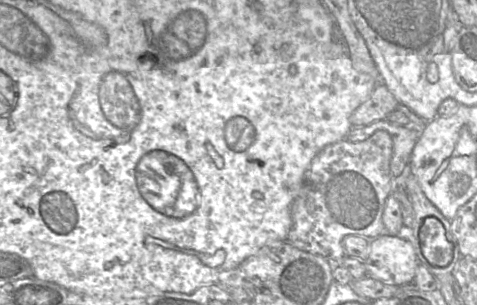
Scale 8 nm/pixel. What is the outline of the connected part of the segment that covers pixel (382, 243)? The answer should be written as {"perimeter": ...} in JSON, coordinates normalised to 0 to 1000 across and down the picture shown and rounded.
{"perimeter":[[[820,770],[782,784],[763,859],[774,905],[822,934],[864,931],[876,869],[864,800]]]}

